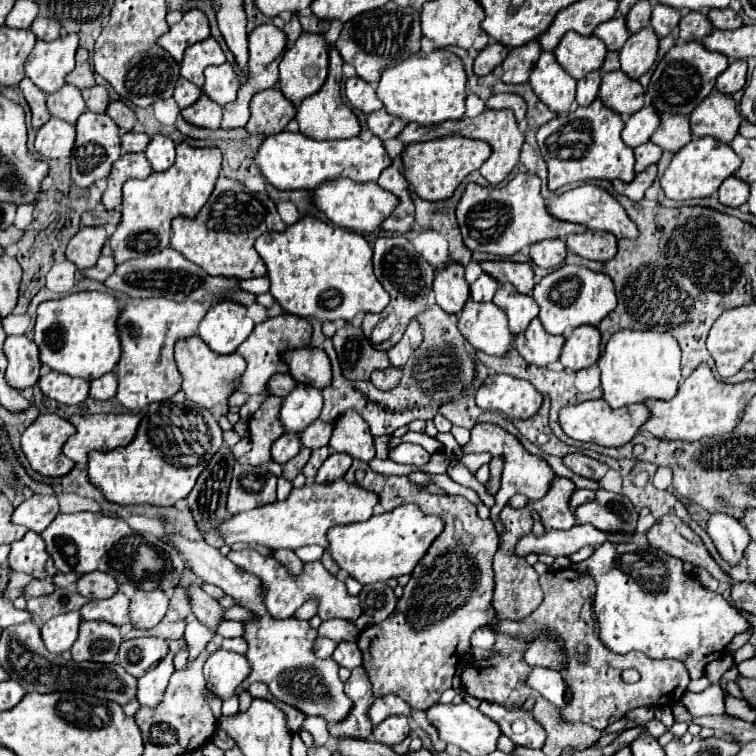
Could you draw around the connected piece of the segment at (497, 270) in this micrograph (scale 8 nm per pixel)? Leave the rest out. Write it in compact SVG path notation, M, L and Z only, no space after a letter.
M480 262L482 270L500 284L510 282L518 292L530 294L534 288L534 272L530 264L518 262Z

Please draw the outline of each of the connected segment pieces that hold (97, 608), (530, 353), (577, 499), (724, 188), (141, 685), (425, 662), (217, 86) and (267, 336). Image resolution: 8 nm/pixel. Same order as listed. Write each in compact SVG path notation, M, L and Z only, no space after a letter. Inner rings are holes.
M118 592L110 600L92 600L86 606L82 606L80 614L84 620L104 620L114 626L126 626L130 624L130 614L128 614L130 600Z
M534 318L530 326L516 336L516 350L518 354L536 366L546 366L560 358L560 350L564 346L564 336L548 334L540 320Z
M576 490L574 494L572 494L572 500L570 500L570 508L574 510L574 508L578 508L582 502L592 502L592 498L594 498L596 494L592 492L592 490Z
M730 176L730 178L726 178L726 180L722 182L722 186L720 186L720 190L718 190L718 200L720 200L720 204L724 204L724 206L738 208L738 206L746 204L748 194L750 194L748 184L742 182L742 180L738 180L738 178L734 178L734 176Z
M170 652L154 670L146 672L140 680L138 680L138 702L142 706L156 706L162 700L162 692L174 672L174 664L172 664L174 654Z
M354 460L344 480L356 482L356 470L364 470L366 476L358 484L380 496L380 504L386 512L400 504L416 502L426 514L436 514L444 520L444 532L434 540L422 562L414 568L410 582L404 586L404 594L396 604L394 614L382 624L374 624L360 632L358 648L364 658L364 670L374 686L374 698L396 694L404 698L412 708L428 710L440 698L440 694L452 686L456 672L456 656L470 650L470 636L478 626L494 620L492 594L494 572L492 558L498 550L498 534L492 520L482 520L476 514L476 506L462 496L436 496L414 484L408 476L382 476L368 464ZM460 520L464 530L474 536L470 546L454 540L454 522Z
M224 62L222 66L206 68L204 76L206 76L206 82L202 86L202 92L206 96L210 96L216 104L224 106L236 98L236 92L240 88L240 80L228 62Z
M280 314L276 318L270 318L262 324L258 324L250 338L238 348L238 352L246 358L248 368L242 376L242 384L240 384L240 392L246 392L250 396L250 400L240 408L240 416L242 420L250 420L250 416L254 414L254 410L258 410L258 406L266 400L266 382L270 380L272 374L276 372L288 372L288 366L282 362L282 352L292 350L292 348L302 348L310 344L310 336L312 336L312 328L308 324L308 320L292 316L292 314Z

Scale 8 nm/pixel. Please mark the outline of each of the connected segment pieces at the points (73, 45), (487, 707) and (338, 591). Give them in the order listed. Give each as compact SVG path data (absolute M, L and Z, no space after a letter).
M66 34L52 42L38 40L26 60L26 76L46 94L64 86L64 76L74 70L78 36Z
M480 702L478 710L500 724L502 732L518 746L530 746L530 748L542 748L546 732L542 726L534 720L534 716L528 710L520 708L506 708L496 702Z
M230 558L230 560L236 566L248 568L248 572L252 572L252 574L256 574L256 576L262 578L262 584L268 588L266 590L266 596L264 596L264 604L266 604L268 612L272 614L272 618L290 618L308 598L318 598L319 609L317 615L322 621L333 618L344 618L344 620L354 622L362 614L362 608L358 604L358 598L356 596L350 596L344 582L338 580L336 576L332 576L328 570L324 570L322 562L306 562L304 564L304 572L292 574L280 562L278 562L278 568L274 568L274 566L272 568L260 568L260 564L252 564L254 560L250 560L250 564L244 566L244 562L248 562L248 558L246 560L244 558Z

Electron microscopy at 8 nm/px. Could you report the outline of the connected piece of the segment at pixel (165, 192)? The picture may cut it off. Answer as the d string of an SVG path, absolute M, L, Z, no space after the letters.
M188 144L176 146L176 162L164 170L164 172L152 172L146 180L128 180L124 184L124 196L122 196L122 220L118 224L118 230L110 238L110 248L114 252L116 264L122 264L130 258L144 258L146 254L158 254L164 248L170 246L170 222L176 216L196 216L198 210L206 204L208 196L214 190L216 178L220 174L222 166L222 154L218 148L192 148Z

